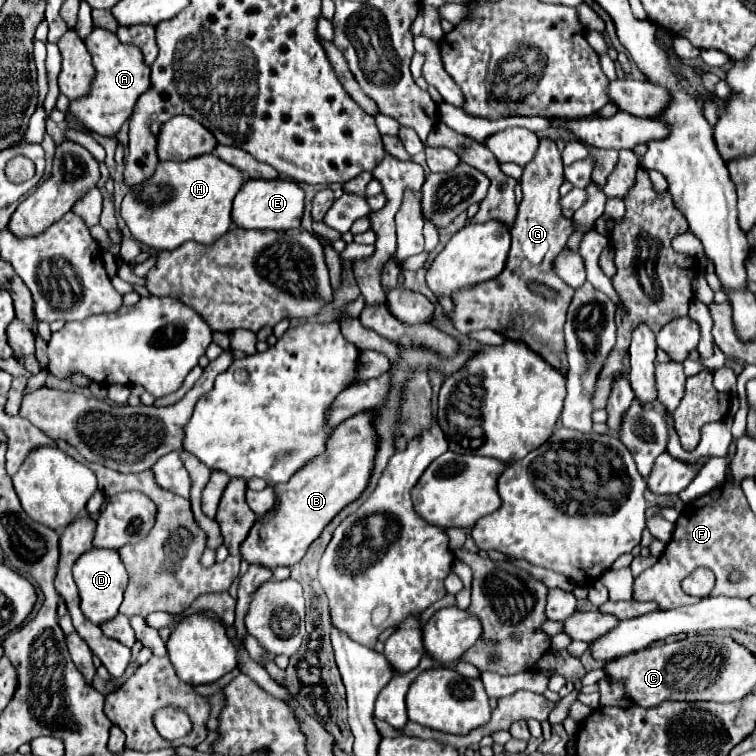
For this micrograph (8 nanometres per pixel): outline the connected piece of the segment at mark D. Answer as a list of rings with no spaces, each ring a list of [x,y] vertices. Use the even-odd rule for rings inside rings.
[[[90,549],[78,557],[74,563],[74,581],[80,591],[80,609],[88,621],[94,625],[102,625],[118,615],[118,607],[122,603],[122,593],[128,587],[128,571],[120,561],[118,551],[114,549]]]

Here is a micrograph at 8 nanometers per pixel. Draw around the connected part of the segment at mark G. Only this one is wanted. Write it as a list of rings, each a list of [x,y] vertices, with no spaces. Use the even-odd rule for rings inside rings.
[[[542,137],[536,155],[530,163],[524,165],[524,173],[520,177],[524,199],[518,207],[518,217],[512,227],[512,247],[508,253],[508,261],[504,265],[504,271],[484,281],[476,287],[462,289],[452,297],[456,303],[456,309],[450,313],[454,327],[468,335],[472,331],[492,329],[502,333],[506,339],[512,341],[524,341],[528,347],[532,347],[548,365],[558,369],[560,373],[566,373],[568,361],[566,361],[566,345],[564,345],[564,319],[566,309],[574,297],[574,289],[566,285],[558,275],[552,271],[552,259],[558,255],[558,251],[568,241],[568,233],[576,229],[572,225],[572,219],[566,219],[560,211],[560,195],[558,189],[564,183],[562,175],[562,161],[560,161],[560,149],[556,141],[550,137]],[[528,281],[540,281],[548,287],[558,291],[556,299],[544,299],[540,295],[534,295],[528,291]]]

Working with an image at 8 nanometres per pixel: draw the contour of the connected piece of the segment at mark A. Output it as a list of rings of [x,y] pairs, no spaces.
[[[94,27],[86,37],[86,49],[92,55],[96,75],[92,77],[90,91],[84,97],[70,99],[68,115],[84,123],[86,129],[100,135],[116,135],[124,121],[128,121],[136,99],[150,89],[150,67],[144,65],[144,55],[136,45],[124,45],[112,31]]]

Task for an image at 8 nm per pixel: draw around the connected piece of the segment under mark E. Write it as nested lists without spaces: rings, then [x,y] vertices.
[[[248,179],[240,187],[240,193],[234,197],[232,221],[242,229],[272,229],[286,231],[300,227],[304,211],[304,191],[290,179]]]

